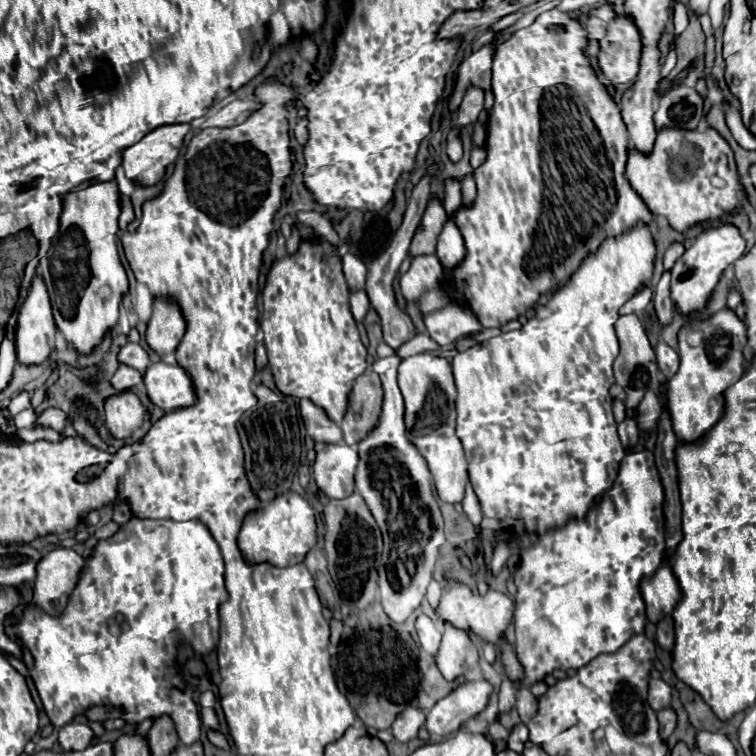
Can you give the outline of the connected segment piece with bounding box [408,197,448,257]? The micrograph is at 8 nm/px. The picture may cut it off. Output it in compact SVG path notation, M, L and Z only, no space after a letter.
M432 197L428 201L428 207L422 215L422 221L412 237L408 255L410 257L418 257L418 255L432 255L436 251L436 241L438 235L446 223L446 211L442 207L442 201L438 197Z

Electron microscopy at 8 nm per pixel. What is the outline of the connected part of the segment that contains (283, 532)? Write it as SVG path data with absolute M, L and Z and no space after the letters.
M294 491L278 495L272 503L246 515L238 535L238 545L248 563L266 561L276 567L302 563L304 555L316 545L316 517L312 505Z

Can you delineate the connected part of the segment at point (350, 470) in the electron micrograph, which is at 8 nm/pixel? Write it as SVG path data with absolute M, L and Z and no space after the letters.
M324 443L316 449L314 461L314 481L322 493L330 499L344 499L354 493L354 471L358 465L358 451L356 447L348 447L346 443Z

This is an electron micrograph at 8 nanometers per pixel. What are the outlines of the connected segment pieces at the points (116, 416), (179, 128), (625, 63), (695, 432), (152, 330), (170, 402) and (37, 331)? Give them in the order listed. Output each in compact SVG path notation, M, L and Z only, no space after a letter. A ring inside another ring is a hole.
M124 391L106 401L104 419L110 435L126 439L132 435L134 427L138 427L144 421L144 407L134 393Z
M188 123L160 125L152 129L142 141L124 151L122 165L126 177L138 185L156 183L164 175L166 165L176 161L184 135L190 129Z
M618 17L608 25L606 37L600 41L602 73L616 83L632 83L640 67L642 41L640 31L628 17Z
M730 307L720 309L704 321L686 323L678 333L680 367L666 383L666 397L670 405L670 419L674 433L680 441L696 441L708 429L712 429L724 413L724 391L736 383L744 373L742 349L746 343L744 321L738 319ZM700 331L702 341L698 345L688 343L688 333Z
M156 299L152 307L152 317L146 329L146 343L160 357L174 353L186 331L186 321L180 307L174 301Z
M164 361L150 363L142 377L150 401L158 405L162 411L188 407L196 401L192 379L178 365L168 365Z
M34 275L30 293L20 307L16 323L16 353L26 365L48 361L54 351L56 323L52 319L52 303L40 275Z

